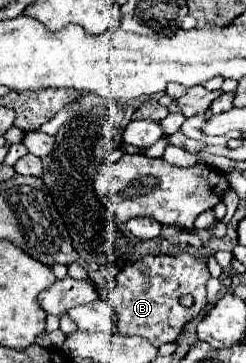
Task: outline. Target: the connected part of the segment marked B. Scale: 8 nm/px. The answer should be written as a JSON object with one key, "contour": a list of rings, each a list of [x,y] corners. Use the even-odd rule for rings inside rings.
{"contour":[[[181,252],[177,256],[145,256],[135,264],[123,268],[117,276],[117,286],[107,298],[117,312],[117,332],[125,336],[143,336],[153,346],[175,342],[183,332],[183,326],[207,306],[205,284],[209,276],[211,274],[207,270],[205,256],[193,256],[187,252]],[[183,294],[191,294],[195,298],[195,304],[191,308],[183,308],[179,304],[179,298]]]}

